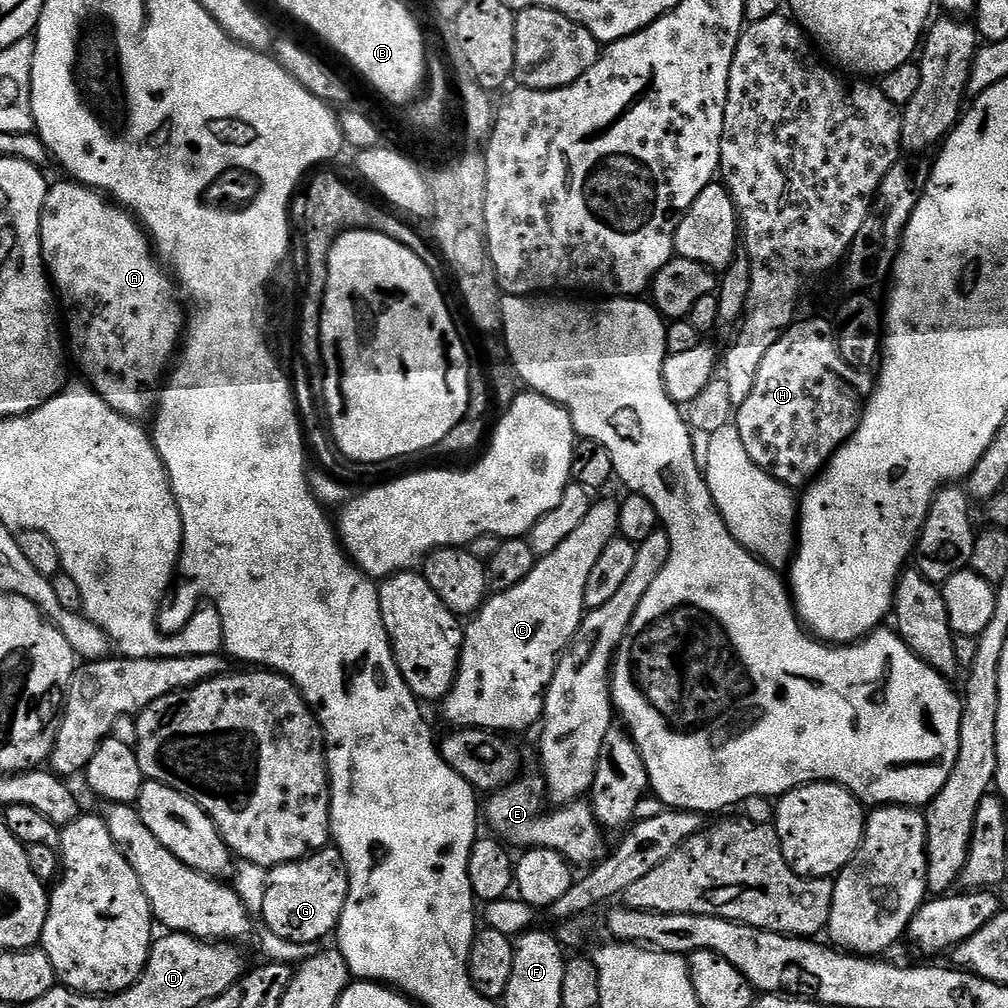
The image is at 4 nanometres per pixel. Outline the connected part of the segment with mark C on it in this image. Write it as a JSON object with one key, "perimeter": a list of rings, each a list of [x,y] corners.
{"perimeter":[[[597,499],[590,514],[582,518],[581,524],[556,549],[550,550],[550,554],[539,557],[534,570],[530,570],[530,574],[526,574],[526,578],[522,578],[518,586],[485,599],[480,611],[467,621],[464,645],[460,651],[460,669],[452,691],[442,701],[444,716],[449,720],[449,725],[512,734],[508,732],[524,732],[531,724],[541,723],[544,695],[554,678],[554,670],[574,638],[578,626],[584,621],[586,582],[590,579],[598,558],[602,558],[602,550],[606,550],[606,546],[617,539],[620,530],[619,513],[620,505],[615,499]]]}

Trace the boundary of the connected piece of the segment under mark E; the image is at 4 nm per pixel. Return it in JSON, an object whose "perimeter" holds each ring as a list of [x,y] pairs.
{"perimeter":[[[539,775],[517,778],[498,792],[493,792],[488,800],[488,824],[495,835],[509,845],[517,844],[520,850],[545,848],[562,854],[573,866],[595,866],[604,859],[605,829],[596,821],[591,803],[577,802],[553,807],[553,812],[544,812],[546,785]]]}

